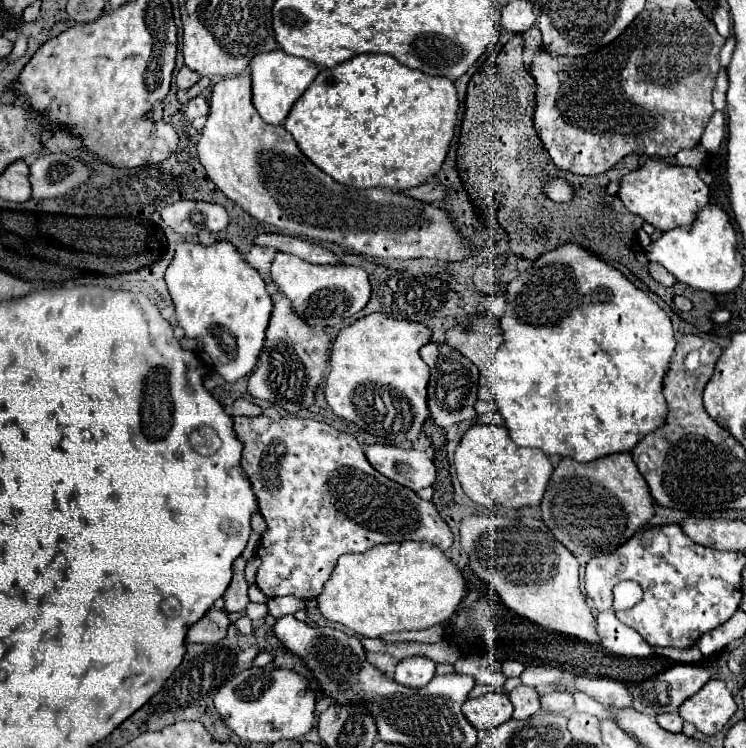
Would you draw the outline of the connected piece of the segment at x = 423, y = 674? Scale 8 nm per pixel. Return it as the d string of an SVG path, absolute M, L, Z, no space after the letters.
M410 656L402 662L398 662L396 672L394 672L394 680L412 688L420 688L424 684L428 684L434 676L434 662L426 656Z

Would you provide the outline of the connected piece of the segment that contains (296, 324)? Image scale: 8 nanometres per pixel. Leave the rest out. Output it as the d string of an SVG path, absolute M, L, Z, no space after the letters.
M252 246L252 250L244 254L244 260L252 268L256 268L264 278L264 282L268 284L274 300L274 310L270 316L270 324L266 328L266 342L260 354L260 366L248 380L248 392L254 398L278 404L288 414L298 414L302 408L308 408L314 402L314 390L322 382L326 370L330 338L324 332L312 332L302 318L296 318L296 314L292 314L288 300L280 292L276 292L272 280L268 278L268 266L274 254L276 250L264 246Z

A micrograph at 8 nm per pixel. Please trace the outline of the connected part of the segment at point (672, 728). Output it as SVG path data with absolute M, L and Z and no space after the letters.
M678 712L660 714L660 716L656 718L656 722L658 722L664 730L668 730L668 732L682 732L682 724L684 724L684 720L680 718Z

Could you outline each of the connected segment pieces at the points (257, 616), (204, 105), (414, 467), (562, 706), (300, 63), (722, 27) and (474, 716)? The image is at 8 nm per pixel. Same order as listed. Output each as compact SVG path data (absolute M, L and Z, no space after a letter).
M249 602L246 607L246 615L251 619L251 621L263 620L268 614L266 604L258 604Z
M196 96L184 106L184 116L188 120L194 120L194 118L200 118L206 114L208 114L208 98L206 96Z
M364 446L364 454L372 468L376 468L382 476L418 492L428 488L436 480L436 468L426 452L418 452L414 448L404 450L398 446Z
M552 692L540 698L542 700L542 710L546 712L572 712L574 708L574 698L570 692Z
M284 50L264 52L252 58L250 62L250 76L252 76L252 102L258 114L266 124L282 124L290 114L294 102L306 92L306 88L318 76L318 66L308 62L306 58L290 56Z
M718 8L718 10L714 12L714 18L712 18L712 20L714 20L718 32L720 32L724 38L728 38L728 36L730 36L730 12L724 10L724 8Z
M488 692L486 696L480 698L470 698L464 706L462 712L468 718L468 722L476 730L490 732L496 726L508 722L512 718L512 702L506 694L502 692Z

